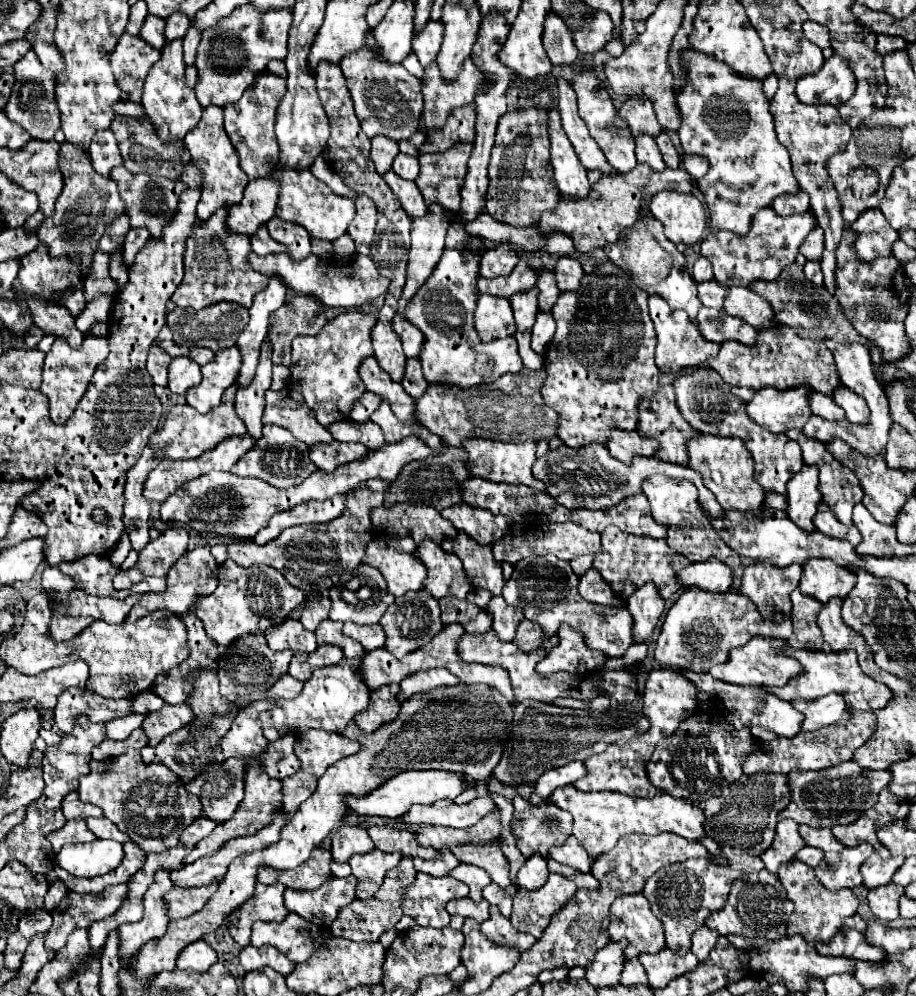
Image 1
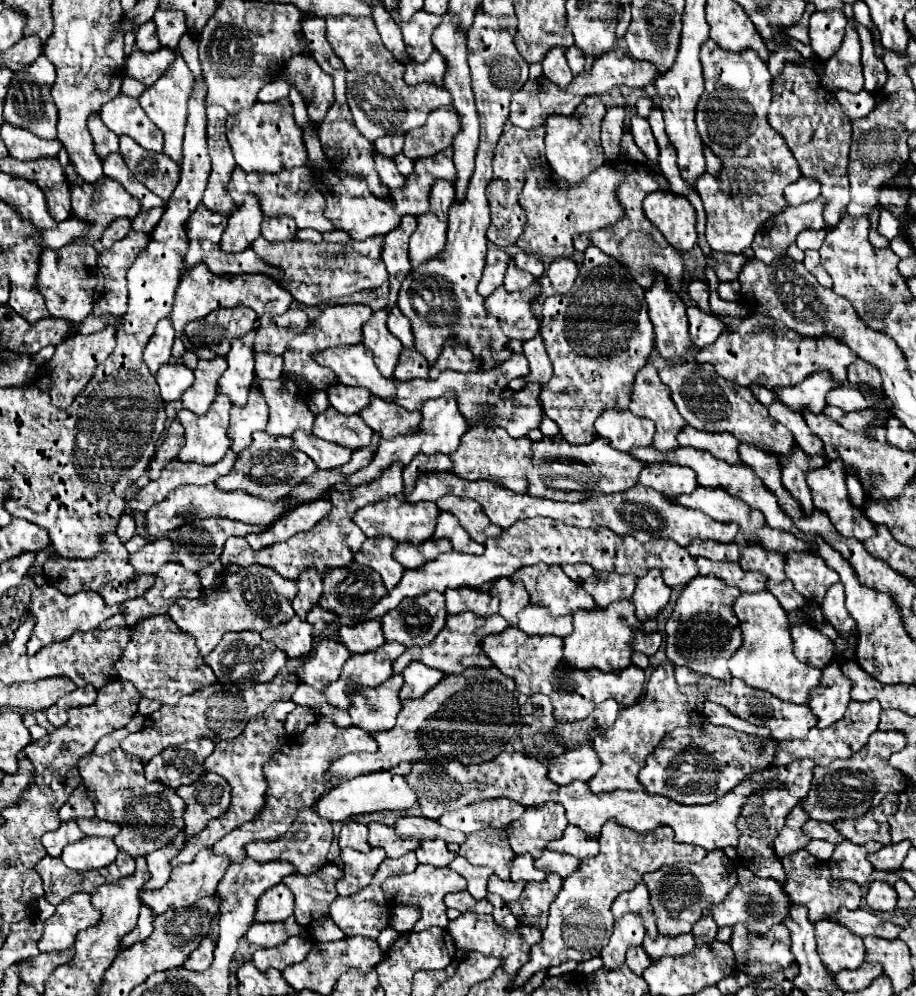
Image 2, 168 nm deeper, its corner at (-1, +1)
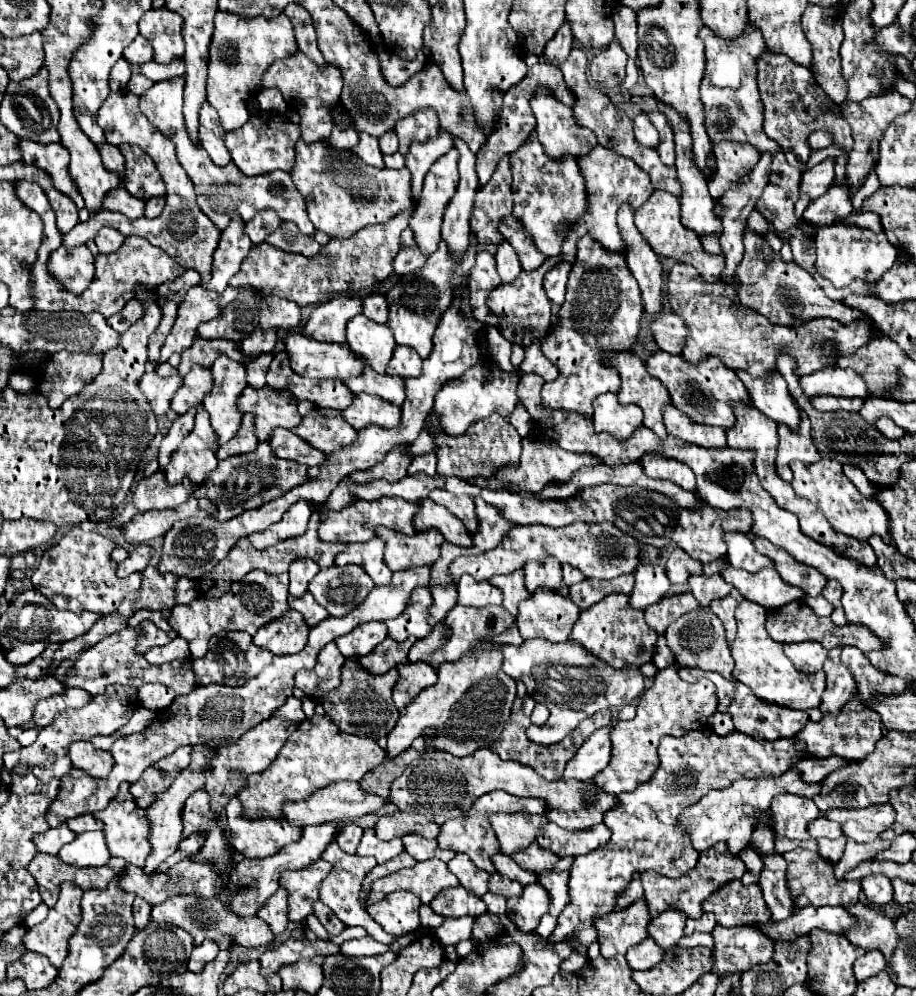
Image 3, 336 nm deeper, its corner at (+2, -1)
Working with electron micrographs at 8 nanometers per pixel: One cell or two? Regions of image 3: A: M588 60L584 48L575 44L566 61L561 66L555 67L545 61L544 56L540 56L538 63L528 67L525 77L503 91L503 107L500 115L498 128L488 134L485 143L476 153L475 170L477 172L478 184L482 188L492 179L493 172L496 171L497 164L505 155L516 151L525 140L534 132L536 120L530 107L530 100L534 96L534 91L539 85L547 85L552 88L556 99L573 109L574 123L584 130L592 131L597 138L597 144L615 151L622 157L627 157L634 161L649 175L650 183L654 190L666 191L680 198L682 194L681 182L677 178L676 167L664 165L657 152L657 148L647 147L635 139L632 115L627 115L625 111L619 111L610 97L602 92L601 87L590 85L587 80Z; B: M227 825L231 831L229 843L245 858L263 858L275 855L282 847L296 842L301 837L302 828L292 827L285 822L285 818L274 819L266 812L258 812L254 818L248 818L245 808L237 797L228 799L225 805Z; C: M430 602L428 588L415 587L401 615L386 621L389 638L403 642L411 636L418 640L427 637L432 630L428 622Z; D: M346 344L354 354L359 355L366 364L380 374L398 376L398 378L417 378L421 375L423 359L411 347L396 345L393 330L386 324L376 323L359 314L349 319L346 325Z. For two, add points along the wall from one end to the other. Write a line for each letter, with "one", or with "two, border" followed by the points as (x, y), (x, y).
A: two, border (559, 68), (564, 85), (573, 96), (572, 106)
B: one
C: one
D: two, border (396, 345), (385, 367), (386, 373)

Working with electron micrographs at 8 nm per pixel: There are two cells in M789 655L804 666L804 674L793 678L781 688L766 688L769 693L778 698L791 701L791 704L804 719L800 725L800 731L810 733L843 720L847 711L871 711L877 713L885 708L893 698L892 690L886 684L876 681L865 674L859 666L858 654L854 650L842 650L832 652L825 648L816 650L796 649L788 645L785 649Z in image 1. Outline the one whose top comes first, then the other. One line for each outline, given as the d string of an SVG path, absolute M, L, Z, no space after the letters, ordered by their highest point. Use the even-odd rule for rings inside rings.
M788 645L785 649L789 655L804 666L804 674L793 678L781 688L766 688L769 693L775 694L785 701L795 701L796 698L803 698L808 701L827 696L827 694L837 693L844 698L849 710L871 711L877 713L885 708L893 698L892 690L886 684L876 681L873 677L865 674L859 666L858 654L854 650L842 650L832 652L825 648L816 650L796 649Z
M837 693L827 694L810 701L796 698L795 701L791 701L791 704L804 716L800 725L800 731L804 733L838 723L849 711L844 698Z

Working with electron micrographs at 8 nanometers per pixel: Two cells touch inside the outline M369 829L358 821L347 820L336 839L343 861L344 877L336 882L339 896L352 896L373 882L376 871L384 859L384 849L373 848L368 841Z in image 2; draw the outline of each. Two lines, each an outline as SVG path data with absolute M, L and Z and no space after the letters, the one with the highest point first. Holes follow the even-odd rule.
M351 819L342 825L339 838L336 840L340 850L349 848L366 853L373 849L368 841L368 834L367 825Z
M381 847L366 853L346 848L340 851L339 859L344 863L344 877L336 882L336 889L339 896L352 896L373 882L376 871L387 856Z

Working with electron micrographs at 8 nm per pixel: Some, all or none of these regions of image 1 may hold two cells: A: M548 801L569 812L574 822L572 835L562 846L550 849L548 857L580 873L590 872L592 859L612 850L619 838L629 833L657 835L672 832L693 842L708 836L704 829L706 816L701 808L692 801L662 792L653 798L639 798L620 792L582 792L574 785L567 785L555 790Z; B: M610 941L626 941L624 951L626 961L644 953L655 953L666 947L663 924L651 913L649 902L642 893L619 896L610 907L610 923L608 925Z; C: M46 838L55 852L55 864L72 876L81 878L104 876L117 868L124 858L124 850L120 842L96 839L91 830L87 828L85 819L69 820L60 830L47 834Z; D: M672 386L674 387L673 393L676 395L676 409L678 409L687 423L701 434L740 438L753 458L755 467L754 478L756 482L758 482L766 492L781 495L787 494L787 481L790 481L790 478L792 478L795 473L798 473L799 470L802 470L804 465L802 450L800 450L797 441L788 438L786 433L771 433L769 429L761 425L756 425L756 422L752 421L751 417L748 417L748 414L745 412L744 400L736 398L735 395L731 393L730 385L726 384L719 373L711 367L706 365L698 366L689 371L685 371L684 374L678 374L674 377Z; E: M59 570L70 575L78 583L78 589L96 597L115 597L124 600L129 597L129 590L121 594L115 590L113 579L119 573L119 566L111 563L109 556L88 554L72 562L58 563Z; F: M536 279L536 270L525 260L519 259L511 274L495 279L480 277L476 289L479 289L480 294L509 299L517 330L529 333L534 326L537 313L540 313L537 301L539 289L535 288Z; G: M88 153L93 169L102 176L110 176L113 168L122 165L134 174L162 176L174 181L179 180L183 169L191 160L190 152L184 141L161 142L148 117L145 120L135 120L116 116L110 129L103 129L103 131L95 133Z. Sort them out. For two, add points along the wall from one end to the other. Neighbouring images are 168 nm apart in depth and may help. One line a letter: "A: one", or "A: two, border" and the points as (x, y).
A: two, border (572, 835), (583, 846), (592, 858)
B: one
C: two, border (96, 839), (87, 842), (70, 842), (63, 845), (56, 854)
D: one
E: one
F: two, border (534, 288), (515, 293), (508, 298)
G: two, border (109, 130), (112, 132), (117, 143), (122, 164)

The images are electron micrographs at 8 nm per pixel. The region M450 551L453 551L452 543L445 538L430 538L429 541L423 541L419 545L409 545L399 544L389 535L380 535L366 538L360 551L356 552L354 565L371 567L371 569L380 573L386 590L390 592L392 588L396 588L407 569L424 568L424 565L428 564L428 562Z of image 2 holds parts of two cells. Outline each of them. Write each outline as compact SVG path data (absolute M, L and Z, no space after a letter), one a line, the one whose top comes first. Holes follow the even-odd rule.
M389 535L368 537L356 552L354 565L371 567L382 577L387 591L396 588L406 568L395 561L394 549L399 543Z
M430 538L429 541L423 541L419 545L398 544L394 549L393 557L406 570L421 569L428 562L437 559L439 555L450 551L453 551L450 540Z

